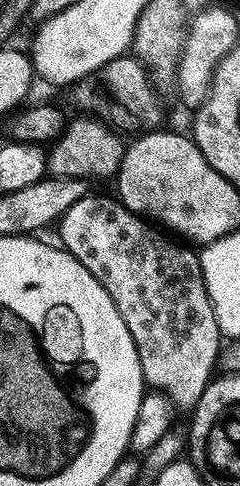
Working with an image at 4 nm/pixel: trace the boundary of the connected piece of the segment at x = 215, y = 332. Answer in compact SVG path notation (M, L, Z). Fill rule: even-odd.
M92 194L71 206L63 219L58 221L58 243L70 250L71 256L77 258L77 262L81 262L81 266L85 266L85 270L89 270L89 274L101 282L109 298L113 298L135 343L144 381L154 391L168 396L176 409L194 409L201 394L211 383L221 357L221 333L213 302L205 286L199 252L186 243L178 244L179 240L166 231L158 232L159 228L150 219L131 212L120 199L111 196Z

